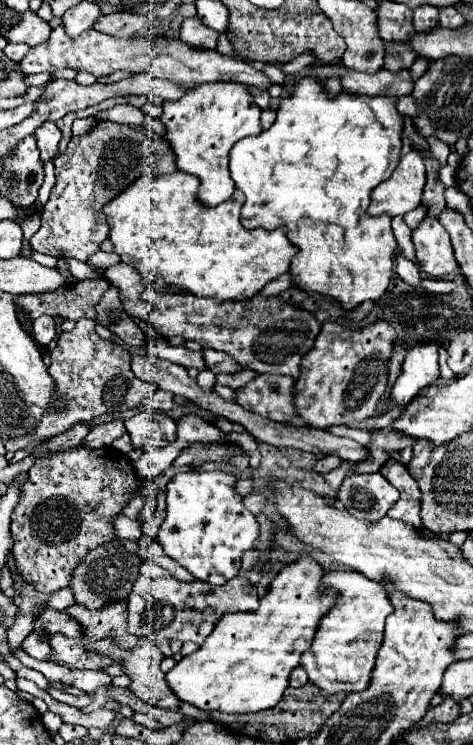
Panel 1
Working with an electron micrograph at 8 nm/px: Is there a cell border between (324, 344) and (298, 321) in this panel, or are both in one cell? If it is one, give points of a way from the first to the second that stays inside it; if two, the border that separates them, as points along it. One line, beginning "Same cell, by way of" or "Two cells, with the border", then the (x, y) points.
Two cells, with the border (295, 379), (299, 377), (301, 359), (308, 353), (308, 350), (312, 349), (322, 326)

